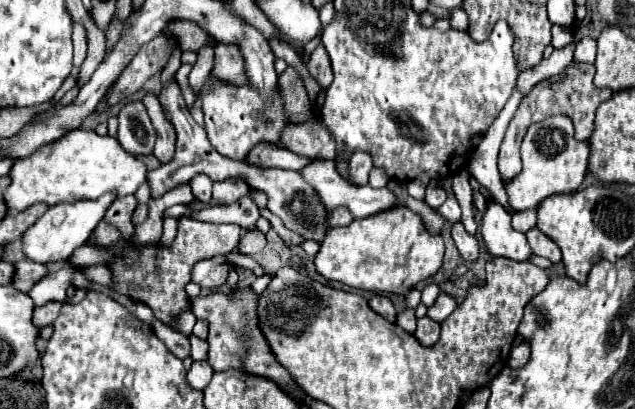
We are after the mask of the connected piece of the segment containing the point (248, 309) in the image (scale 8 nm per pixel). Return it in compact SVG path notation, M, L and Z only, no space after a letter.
M252 286L236 288L230 292L212 292L208 296L198 296L192 300L192 312L196 314L196 318L208 320L210 324L208 364L214 368L214 372L242 370L246 374L268 378L276 382L282 390L288 390L288 388L302 390L298 382L290 376L290 372L276 360L276 356L272 354L268 346L268 340L264 338L264 332L258 320L258 294L252 290Z

